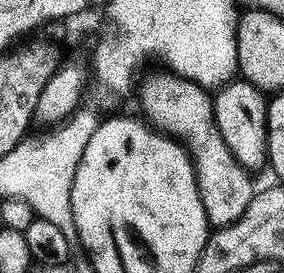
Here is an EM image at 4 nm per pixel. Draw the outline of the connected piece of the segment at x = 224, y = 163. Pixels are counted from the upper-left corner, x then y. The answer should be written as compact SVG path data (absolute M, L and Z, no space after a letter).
M170 71L155 72L143 80L139 88L139 104L147 115L152 129L180 140L191 155L195 189L207 223L212 229L224 228L237 222L249 206L253 187L244 169L231 159L215 125L215 106L212 97L192 80L184 80Z

